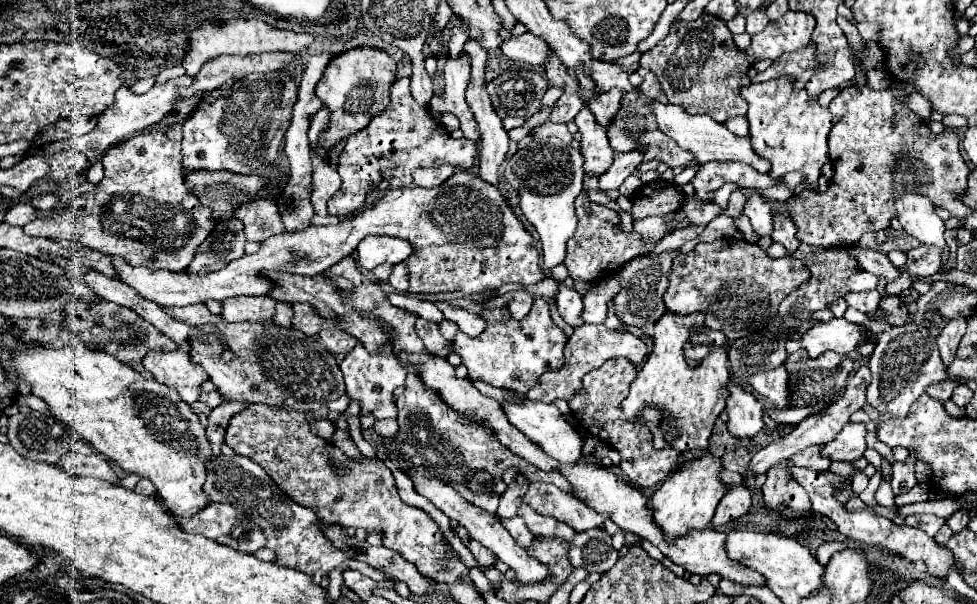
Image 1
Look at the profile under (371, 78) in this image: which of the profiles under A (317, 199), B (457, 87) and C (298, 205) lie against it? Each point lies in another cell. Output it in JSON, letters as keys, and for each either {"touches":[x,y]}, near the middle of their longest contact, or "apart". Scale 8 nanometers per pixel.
{"A":{"touches":[318,156]},"B":"apart","C":{"touches":[316,84]}}

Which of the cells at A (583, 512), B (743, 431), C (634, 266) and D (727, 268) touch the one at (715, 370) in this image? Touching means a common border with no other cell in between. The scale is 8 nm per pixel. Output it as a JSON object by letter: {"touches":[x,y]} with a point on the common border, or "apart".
{"A":"apart","B":{"touches":[728,396]},"C":{"touches":[657,319]},"D":{"touches":[692,312]}}

